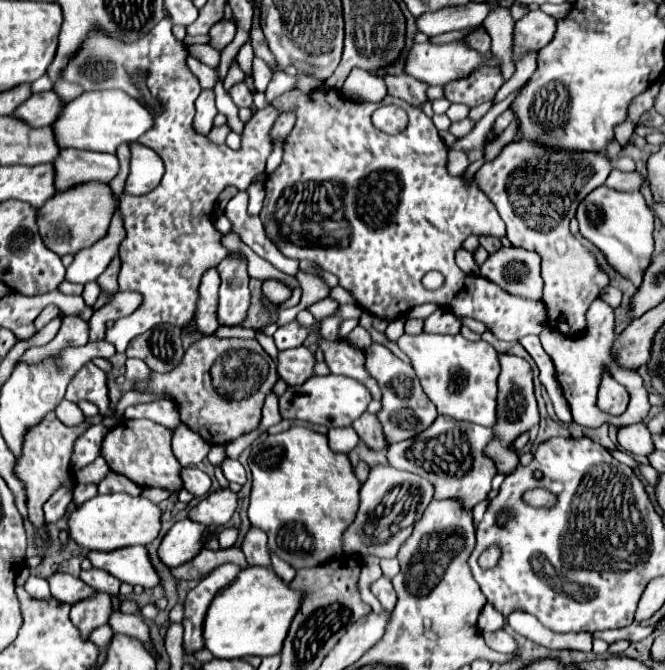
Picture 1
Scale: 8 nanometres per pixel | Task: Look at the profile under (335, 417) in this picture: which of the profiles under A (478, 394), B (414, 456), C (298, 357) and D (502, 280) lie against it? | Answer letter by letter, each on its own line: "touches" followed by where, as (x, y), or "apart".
A: apart
B: apart
C: touches (303, 383)
D: apart

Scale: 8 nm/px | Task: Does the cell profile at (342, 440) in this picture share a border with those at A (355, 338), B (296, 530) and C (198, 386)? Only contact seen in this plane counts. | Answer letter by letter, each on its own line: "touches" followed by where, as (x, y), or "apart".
A: apart
B: touches (330, 448)
C: apart

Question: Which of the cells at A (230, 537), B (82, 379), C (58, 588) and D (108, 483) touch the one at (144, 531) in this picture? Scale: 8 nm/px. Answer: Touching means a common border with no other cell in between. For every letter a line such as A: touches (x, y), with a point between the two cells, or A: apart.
A: apart
B: apart
C: apart
D: touches (119, 491)

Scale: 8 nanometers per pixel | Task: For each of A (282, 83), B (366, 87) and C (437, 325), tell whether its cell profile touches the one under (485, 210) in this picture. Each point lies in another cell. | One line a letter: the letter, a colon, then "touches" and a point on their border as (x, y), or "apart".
A: touches (279, 96)
B: touches (377, 101)
C: touches (450, 312)

